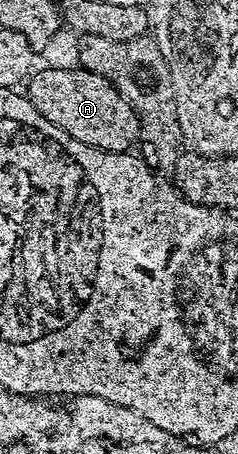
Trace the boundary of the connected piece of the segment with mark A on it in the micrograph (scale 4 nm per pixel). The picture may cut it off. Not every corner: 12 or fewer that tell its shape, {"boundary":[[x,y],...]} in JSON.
{"boundary":[[44,67],[26,94],[99,151],[137,142],[136,110],[103,75]]}

